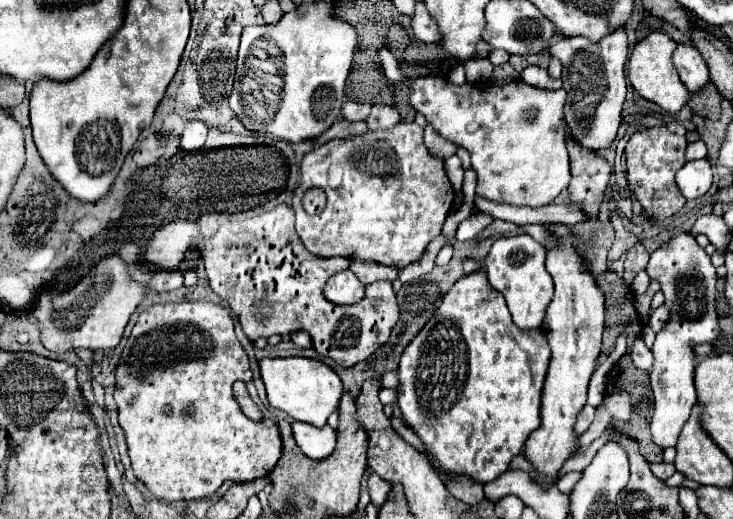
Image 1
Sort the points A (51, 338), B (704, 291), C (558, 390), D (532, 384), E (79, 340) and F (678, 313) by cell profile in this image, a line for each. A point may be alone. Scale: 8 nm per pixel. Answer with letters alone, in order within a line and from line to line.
A E
B F
C
D

